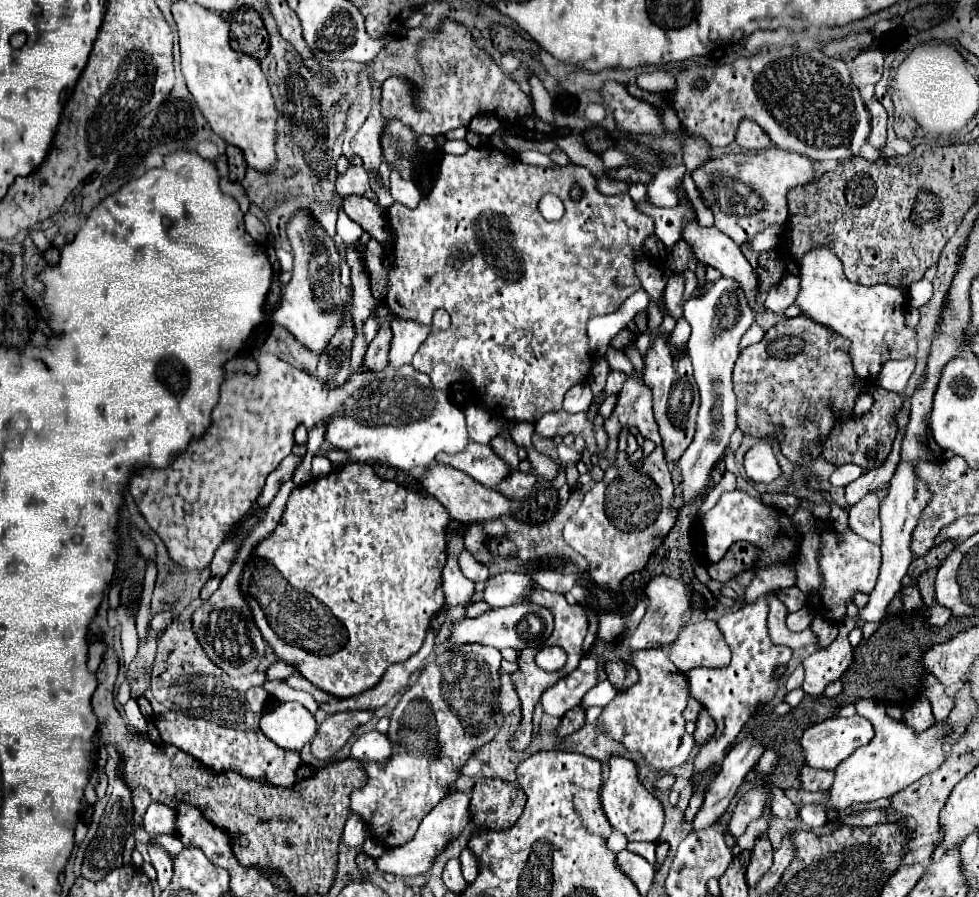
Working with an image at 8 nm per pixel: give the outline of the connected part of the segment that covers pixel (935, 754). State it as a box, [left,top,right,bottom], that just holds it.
[800,699,948,827]

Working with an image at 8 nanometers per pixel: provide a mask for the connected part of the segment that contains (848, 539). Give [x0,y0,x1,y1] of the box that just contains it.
[818,531,880,621]

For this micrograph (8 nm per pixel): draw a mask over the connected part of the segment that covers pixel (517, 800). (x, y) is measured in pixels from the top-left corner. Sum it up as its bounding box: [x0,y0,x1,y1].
[472,779,526,831]

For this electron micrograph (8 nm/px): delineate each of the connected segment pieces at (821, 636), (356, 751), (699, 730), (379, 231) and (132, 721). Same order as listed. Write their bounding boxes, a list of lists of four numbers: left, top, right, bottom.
[[810,616,838,649],[350,729,392,765],[694,709,716,747],[342,195,390,245],[124,699,148,737]]

